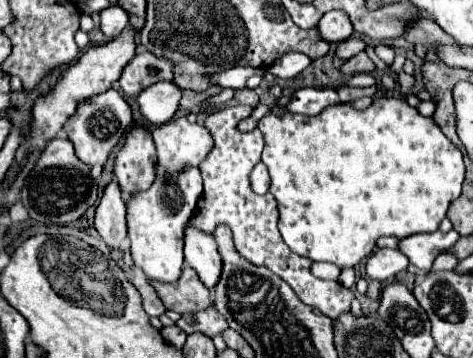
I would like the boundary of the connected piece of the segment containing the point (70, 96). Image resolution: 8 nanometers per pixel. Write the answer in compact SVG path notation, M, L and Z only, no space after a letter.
M127 25L119 33L119 37L115 37L109 43L103 43L99 47L87 49L79 57L79 61L63 73L63 79L55 85L55 89L49 95L43 95L35 101L33 127L29 133L29 137L31 137L29 151L43 149L57 135L57 131L63 127L63 123L69 119L69 115L75 113L79 101L83 101L95 93L105 93L107 89L113 87L113 83L121 77L121 71L127 65L127 61L133 59L133 55L135 55L135 37L137 37L137 31L131 25Z

